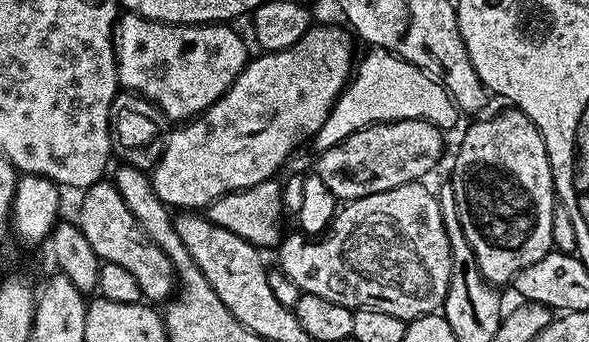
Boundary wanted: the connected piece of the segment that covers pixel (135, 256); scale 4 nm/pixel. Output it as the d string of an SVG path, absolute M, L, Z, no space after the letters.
M102 181L84 188L81 208L77 211L75 222L80 227L83 237L91 244L91 249L101 258L102 263L119 265L135 277L141 286L141 294L150 304L161 305L174 294L175 272L167 253L159 245L149 242L145 231L131 217L131 209L119 197L112 182Z

